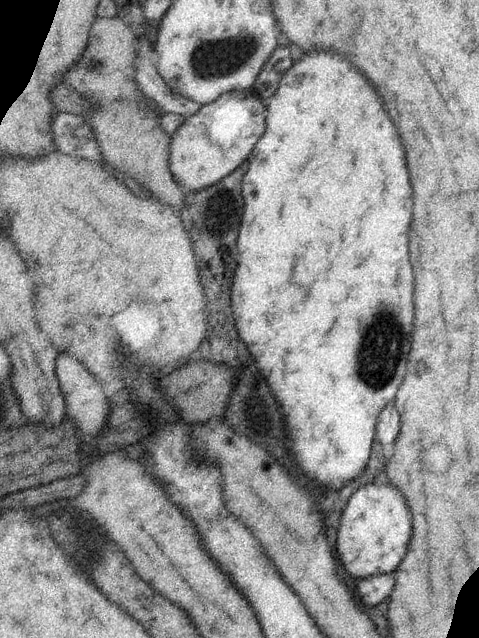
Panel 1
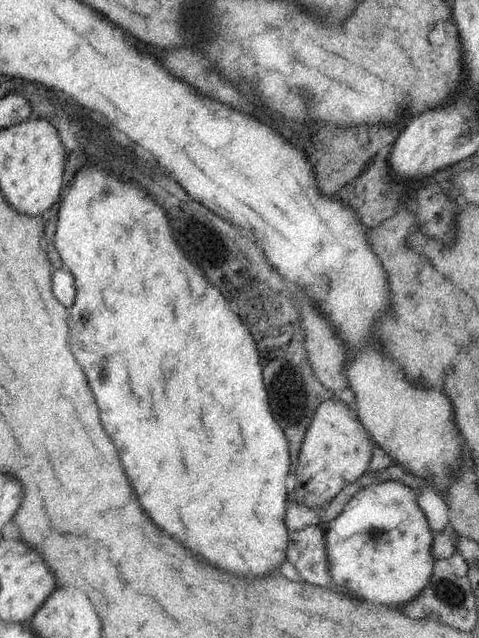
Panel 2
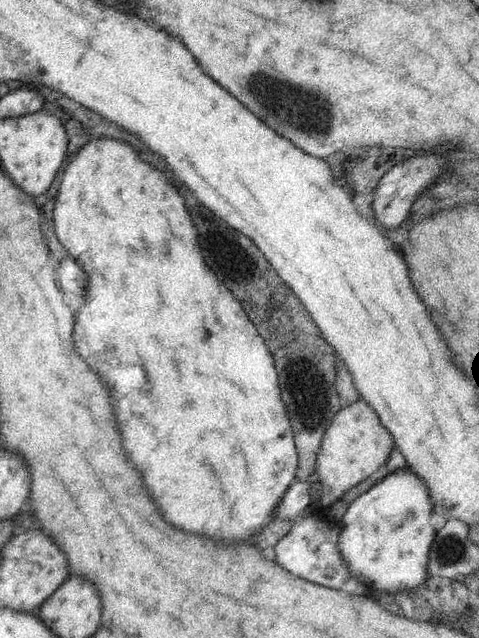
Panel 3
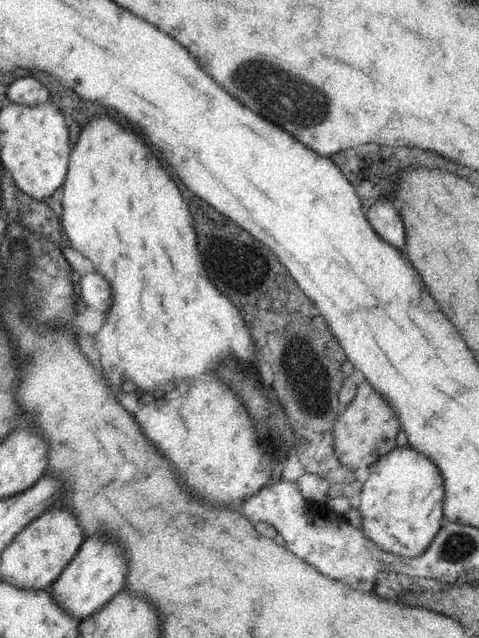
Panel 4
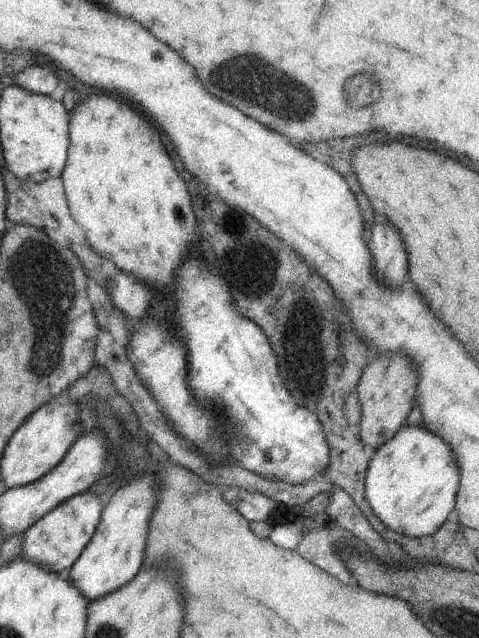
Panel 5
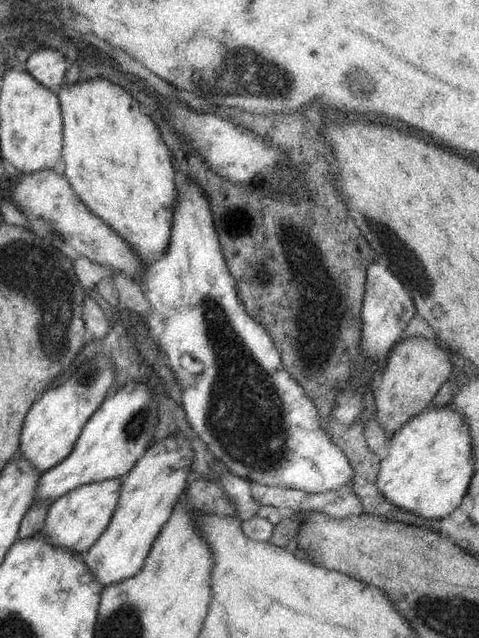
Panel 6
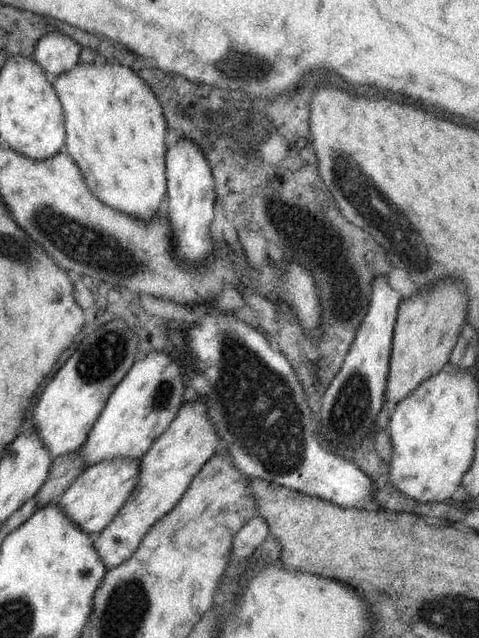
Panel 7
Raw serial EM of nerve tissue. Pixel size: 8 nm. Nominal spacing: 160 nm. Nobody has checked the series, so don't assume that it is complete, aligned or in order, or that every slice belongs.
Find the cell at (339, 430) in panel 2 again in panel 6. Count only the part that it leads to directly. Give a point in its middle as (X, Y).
(417, 368)

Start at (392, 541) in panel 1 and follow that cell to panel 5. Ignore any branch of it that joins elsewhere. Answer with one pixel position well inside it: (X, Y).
(32, 128)

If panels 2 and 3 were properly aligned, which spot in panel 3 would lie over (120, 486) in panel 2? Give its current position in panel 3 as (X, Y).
(113, 484)

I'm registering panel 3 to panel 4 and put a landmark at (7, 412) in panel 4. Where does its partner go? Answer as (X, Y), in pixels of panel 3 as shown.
(6, 409)

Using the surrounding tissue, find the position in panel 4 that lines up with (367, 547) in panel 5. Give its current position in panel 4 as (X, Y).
(368, 546)

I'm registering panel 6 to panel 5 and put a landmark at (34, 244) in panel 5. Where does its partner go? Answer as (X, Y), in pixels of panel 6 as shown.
(31, 245)

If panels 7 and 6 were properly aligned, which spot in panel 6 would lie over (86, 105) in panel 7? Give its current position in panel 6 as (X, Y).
(82, 105)

